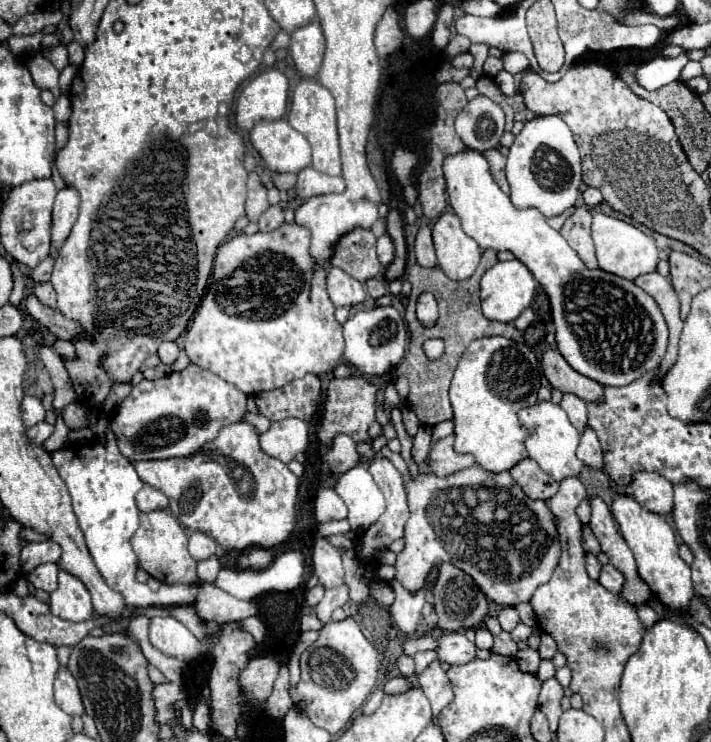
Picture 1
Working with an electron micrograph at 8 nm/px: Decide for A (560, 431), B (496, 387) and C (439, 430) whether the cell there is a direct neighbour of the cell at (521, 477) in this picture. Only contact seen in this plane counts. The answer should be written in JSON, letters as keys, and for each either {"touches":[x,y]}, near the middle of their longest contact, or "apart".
{"A":{"touches":[543,470]},"B":{"touches":[517,463]},"C":"apart"}

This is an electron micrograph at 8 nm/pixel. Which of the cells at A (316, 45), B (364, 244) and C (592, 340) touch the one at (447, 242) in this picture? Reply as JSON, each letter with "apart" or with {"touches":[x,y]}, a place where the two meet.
{"A":"apart","B":"apart","C":{"touches":[466,232]}}

